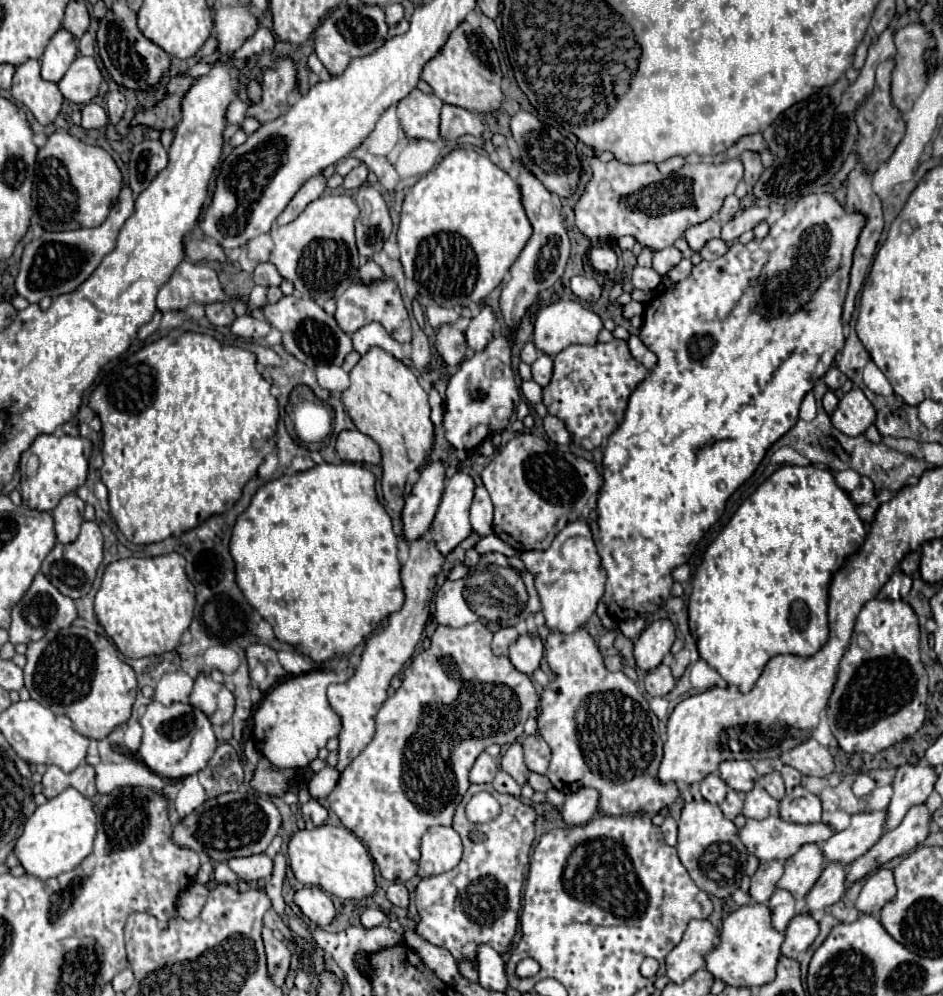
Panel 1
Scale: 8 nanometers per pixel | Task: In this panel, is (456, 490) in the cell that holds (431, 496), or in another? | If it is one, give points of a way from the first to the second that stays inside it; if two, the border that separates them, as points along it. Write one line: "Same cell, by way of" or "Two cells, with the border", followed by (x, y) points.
Two cells, with the border (428, 536), (431, 523), (433, 522), (433, 519), (437, 514), (439, 505), (441, 504), (441, 499), (443, 498), (443, 493), (446, 487), (447, 480)

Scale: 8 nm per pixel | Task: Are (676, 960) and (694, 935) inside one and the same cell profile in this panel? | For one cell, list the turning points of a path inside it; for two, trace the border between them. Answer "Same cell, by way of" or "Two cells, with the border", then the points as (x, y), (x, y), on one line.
Same cell, by way of (683, 951)

